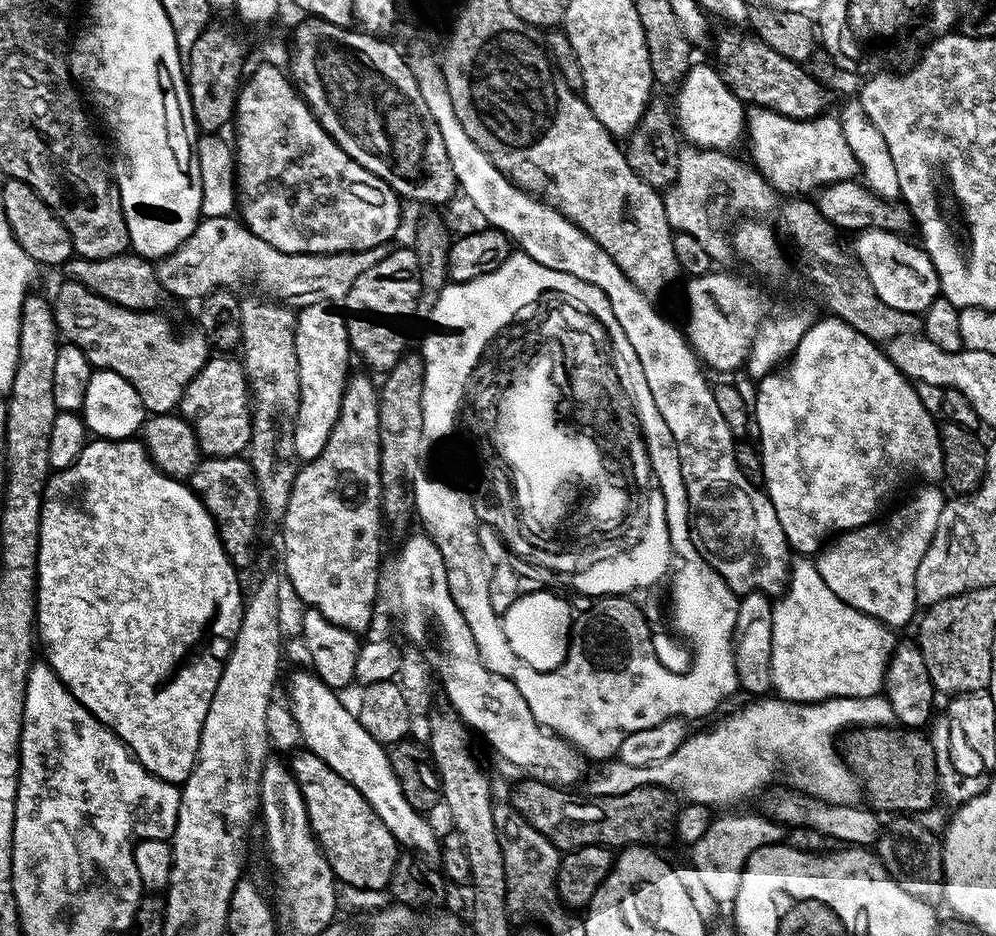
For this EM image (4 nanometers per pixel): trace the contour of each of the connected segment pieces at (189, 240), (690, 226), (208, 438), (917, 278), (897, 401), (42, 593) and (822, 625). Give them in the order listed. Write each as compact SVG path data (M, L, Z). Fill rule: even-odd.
M231 215L226 218L201 219L196 229L169 256L163 257L155 265L154 271L165 293L169 297L177 296L180 300L196 302L216 289L232 290L236 288L235 284L244 284L249 280L250 283L257 284L261 288L259 291L265 297L299 310L308 304L343 301L348 295L350 286L354 286L355 280L366 270L370 270L370 266L378 266L378 262L382 262L382 258L386 258L388 253L389 249L384 246L361 252L283 253L282 250L275 249L262 238L255 236L235 215Z
M684 146L680 149L680 175L669 188L663 189L666 218L673 233L686 232L706 246L714 262L733 255L730 243L728 208L740 214L764 214L776 208L778 193L755 167L739 164L727 151Z
M212 354L184 388L178 405L179 415L187 420L205 457L240 456L247 453L252 437L250 385L244 365L232 354Z
M869 228L855 238L854 255L870 278L878 298L894 310L923 314L940 295L940 279L934 270L934 262L919 243L911 244L903 235L887 232L884 229Z
M828 314L825 317L825 320L820 320L817 324L815 322L809 323L808 329L804 331L802 342L798 342L796 351L792 353L790 363L787 366L771 372L769 376L765 376L763 380L756 384L754 428L755 431L756 428L760 431L758 451L760 461L764 467L762 488L763 491L767 492L770 502L778 514L778 522L782 522L782 530L788 539L789 549L796 554L819 553L822 545L833 534L852 532L856 528L873 523L881 515L881 513L879 514L880 507L887 502L888 495L907 476L925 476L928 479L925 481L936 482L936 479L939 481L944 474L938 420L932 417L931 410L924 405L923 398L916 393L918 391L917 385L900 373L898 366L894 366L894 362L890 362L887 351L877 341L870 339L866 334L862 334L854 326L839 320L837 316Z
M89 439L69 468L53 471L49 475L40 511L40 545L36 559L35 627L39 643L41 640L45 644L46 663L56 671L56 676L72 691L78 703L100 719L105 728L111 728L147 772L168 784L183 785L196 764L202 722L206 718L206 710L210 710L218 678L224 669L226 644L220 640L231 642L240 632L246 596L244 592L240 593L240 580L236 575L238 569L226 554L214 518L204 503L183 479L161 472L139 439Z
M796 558L791 561L788 573L788 582L782 595L775 601L772 617L774 618L774 642L772 643L772 653L770 654L770 674L772 675L771 691L781 700L793 700L796 704L817 704L820 700L833 700L834 698L862 698L877 695L884 687L884 672L887 670L888 661L891 659L893 649L898 644L893 629L888 625L880 623L872 616L852 608L826 582L822 582L822 574L818 574L815 563L808 558Z

